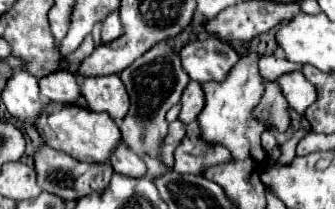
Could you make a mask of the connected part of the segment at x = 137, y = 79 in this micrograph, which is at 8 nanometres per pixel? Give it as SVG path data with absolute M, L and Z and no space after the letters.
M160 41L152 49L148 49L148 53L138 57L130 67L126 67L120 73L120 79L126 85L126 91L128 91L130 101L132 101L132 107L120 125L120 131L124 135L124 143L136 155L140 155L144 159L146 167L148 167L148 177L154 179L154 177L168 171L168 167L164 167L156 159L160 141L168 133L168 123L164 119L166 111L170 107L174 107L176 103L180 103L180 93L188 85L190 77L184 73L178 53L168 45L168 41Z

